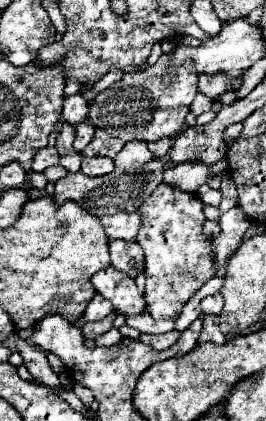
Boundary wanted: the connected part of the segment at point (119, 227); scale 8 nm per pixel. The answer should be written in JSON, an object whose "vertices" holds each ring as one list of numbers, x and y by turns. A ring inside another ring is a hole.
{"vertices":[[117,212,113,216,103,216,101,224,105,228,105,234,109,238,121,238,121,240,135,240,141,224,139,212]]}

